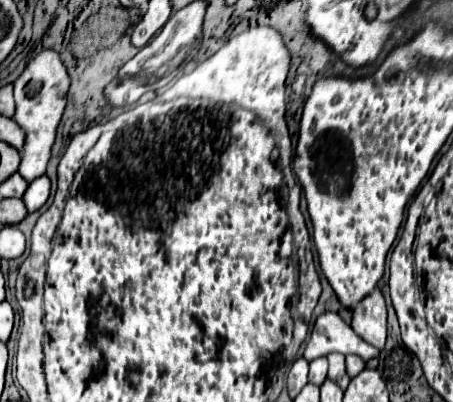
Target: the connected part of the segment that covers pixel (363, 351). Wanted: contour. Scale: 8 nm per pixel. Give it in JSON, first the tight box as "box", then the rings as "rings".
{"box":[304,313,378,361],"rings":[[[322,313],[312,329],[312,335],[304,349],[304,359],[312,361],[318,357],[326,357],[328,353],[342,355],[358,355],[364,361],[378,357],[378,349],[362,341],[350,325],[346,325],[336,313]]]}

